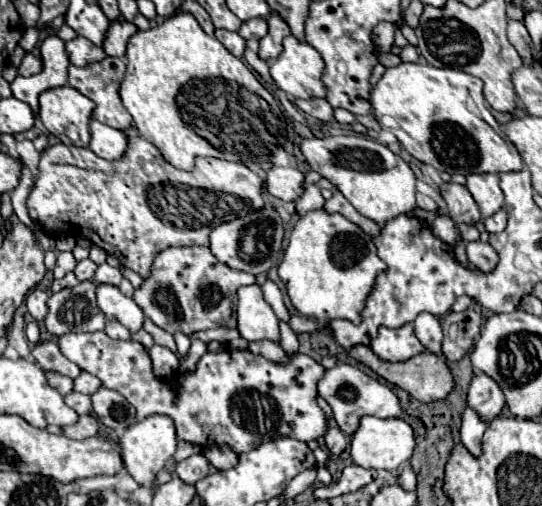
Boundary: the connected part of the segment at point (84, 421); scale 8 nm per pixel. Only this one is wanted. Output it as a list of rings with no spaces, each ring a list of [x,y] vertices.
[[[82,415],[78,419],[78,423],[70,425],[70,427],[62,427],[64,435],[70,437],[70,439],[86,439],[86,437],[94,437],[94,435],[100,435],[100,429],[98,429],[98,421],[94,415]]]

